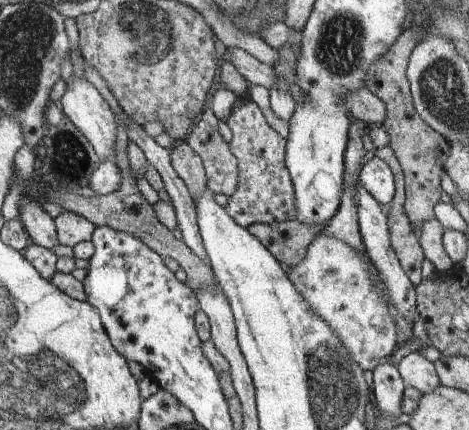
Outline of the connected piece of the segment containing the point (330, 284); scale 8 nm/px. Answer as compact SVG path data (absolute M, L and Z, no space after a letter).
M319 235L306 248L306 258L286 274L308 306L334 330L349 356L363 371L372 371L382 358L397 350L396 324L386 308L386 300L370 278L370 266L346 242Z

